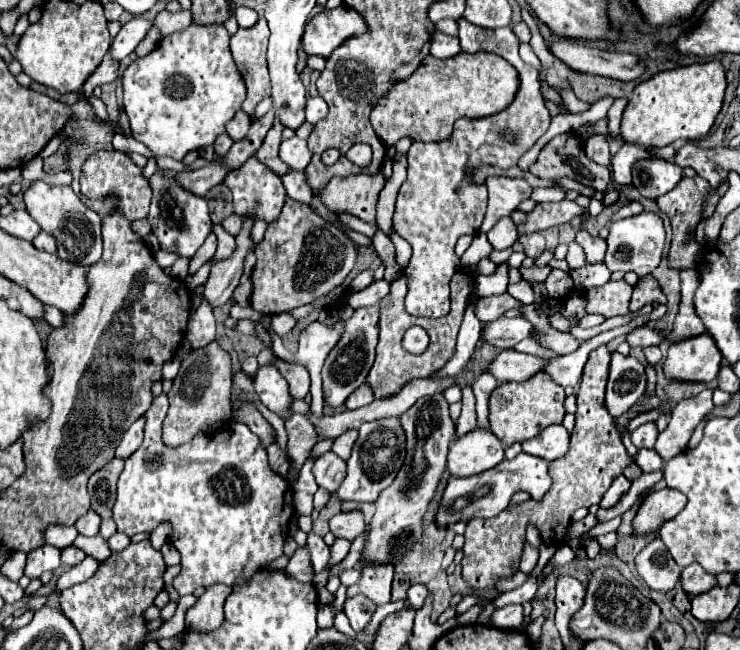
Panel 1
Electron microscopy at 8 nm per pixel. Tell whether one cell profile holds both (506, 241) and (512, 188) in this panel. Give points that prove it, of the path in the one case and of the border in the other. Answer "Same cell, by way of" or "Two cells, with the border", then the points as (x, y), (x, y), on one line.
Two cells, with the border (487, 233), (497, 224), (497, 221), (499, 221), (499, 219), (509, 216)

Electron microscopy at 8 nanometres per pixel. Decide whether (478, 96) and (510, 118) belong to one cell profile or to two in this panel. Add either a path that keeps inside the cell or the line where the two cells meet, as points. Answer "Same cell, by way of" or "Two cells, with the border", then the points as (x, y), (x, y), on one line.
Two cells, with the border (454, 128), (454, 124), (462, 118), (470, 120), (480, 119), (481, 117), (490, 117), (504, 111), (517, 96), (517, 91), (520, 87), (518, 76)

